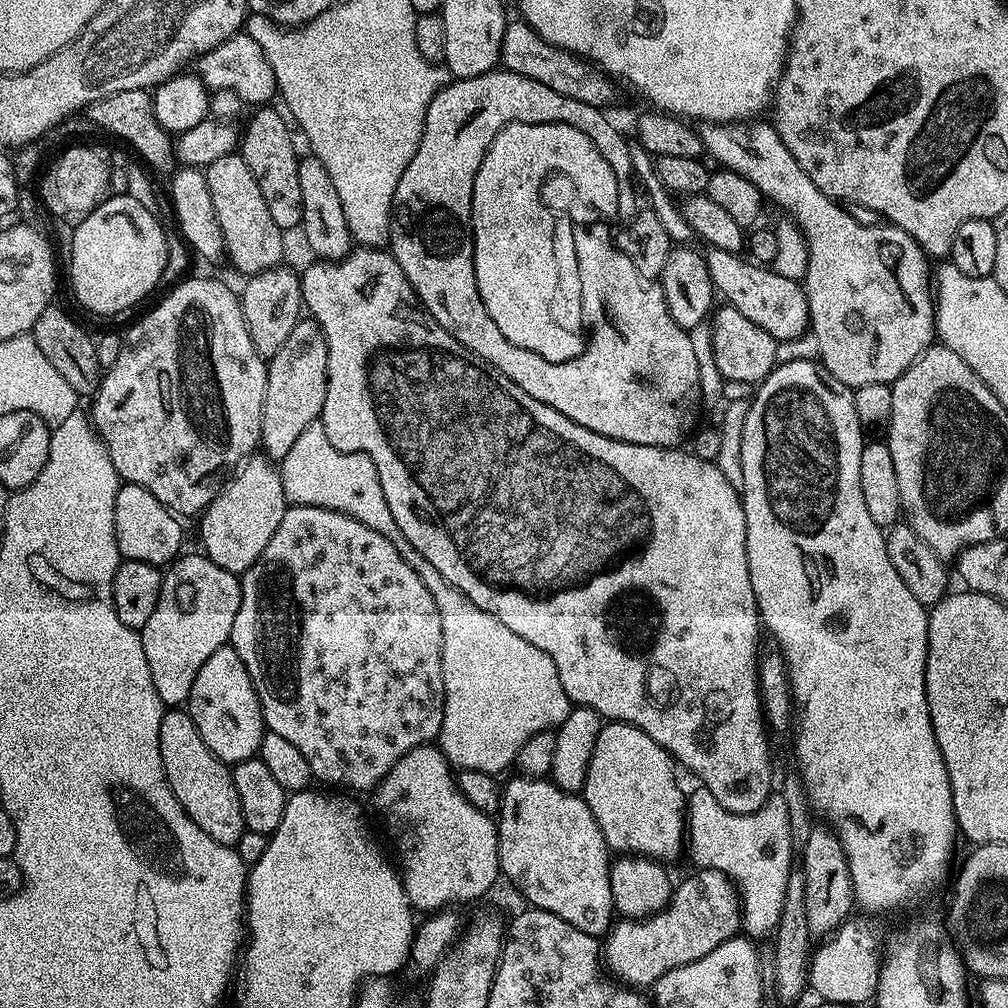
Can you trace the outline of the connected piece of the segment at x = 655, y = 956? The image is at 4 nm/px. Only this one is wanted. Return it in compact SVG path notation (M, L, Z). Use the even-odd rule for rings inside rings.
M713 868L699 869L675 887L667 908L644 920L617 921L602 946L605 967L632 988L651 987L666 972L697 961L741 929L740 899L734 883Z

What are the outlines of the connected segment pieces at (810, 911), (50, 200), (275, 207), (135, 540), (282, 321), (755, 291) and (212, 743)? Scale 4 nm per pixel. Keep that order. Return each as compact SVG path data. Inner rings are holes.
M813 827L809 841L802 851L804 858L804 909L808 931L813 937L827 937L836 931L845 920L853 915L856 895L852 889L852 875L840 837L831 827Z
M88 144L68 148L46 172L47 168L39 177L38 193L44 199L49 214L57 216L69 226L81 224L110 195L108 187L112 184L112 164L108 161L108 152L104 148L91 148Z
M260 106L253 111L256 113L249 118L248 125L242 128L238 155L244 159L246 166L250 166L250 174L254 174L258 190L262 190L262 198L266 198L266 206L270 209L274 222L278 222L282 230L299 229L302 218L302 185L298 182L298 166L301 157L296 156L296 144L292 141L293 129L285 113L279 107L272 107Z
M121 483L114 502L114 530L118 550L124 560L137 560L157 566L167 566L181 555L184 532L176 513L170 511L150 490L137 484Z
M284 267L268 268L257 276L247 277L248 285L244 293L241 291L238 296L246 330L250 330L250 342L254 342L258 354L265 358L278 355L286 346L286 338L290 338L290 330L294 330L294 326L302 319L304 291L300 285L301 277Z
M709 247L707 251L704 257L713 289L726 298L725 303L729 307L741 311L750 322L761 326L778 342L796 339L807 333L811 323L809 304L799 281L783 278L763 265L742 260L743 257L732 252L714 247Z
M232 647L214 650L214 654L202 662L198 678L194 678L194 686L190 686L186 711L190 718L194 718L194 726L198 726L202 742L206 742L212 753L225 764L235 766L244 760L253 759L259 753L266 731L260 699L242 658L238 658Z

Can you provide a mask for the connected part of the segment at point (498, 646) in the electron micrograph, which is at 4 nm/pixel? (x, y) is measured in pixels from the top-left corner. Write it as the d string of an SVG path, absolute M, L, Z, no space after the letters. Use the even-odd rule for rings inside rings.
M317 422L302 430L302 435L294 441L294 446L290 446L290 454L284 456L280 469L289 505L305 504L334 510L353 516L358 522L370 526L370 530L378 530L378 534L396 541L396 549L402 554L402 558L420 575L422 582L426 582L427 589L430 590L442 614L444 722L440 728L438 744L448 757L449 765L465 772L478 770L500 774L507 764L511 765L515 761L520 747L530 742L534 734L556 730L560 724L566 722L574 705L566 690L562 688L562 678L558 676L558 666L554 658L550 658L546 650L530 646L526 638L518 638L514 630L506 630L502 622L498 622L488 612L483 612L481 608L470 603L454 585L448 584L446 578L442 578L442 574L438 574L438 570L434 570L434 566L430 566L430 562L426 562L426 558L417 554L407 540L401 538L398 526L394 522L394 514L390 514L386 494L382 494L382 482L378 482L370 458L366 454L334 450L334 446L330 446L330 438L326 438L323 423Z

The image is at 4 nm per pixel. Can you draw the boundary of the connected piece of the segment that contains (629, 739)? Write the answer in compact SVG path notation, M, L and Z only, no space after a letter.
M608 722L594 744L582 795L609 849L669 862L686 844L686 792L676 781L673 757L633 724Z

